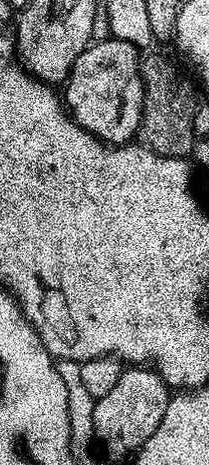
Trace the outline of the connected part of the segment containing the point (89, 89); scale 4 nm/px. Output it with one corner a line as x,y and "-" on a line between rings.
96,39
81,53
77,62
73,62
65,81
65,107
71,113
71,119
95,139
108,146
130,144
136,139
142,122
141,52
124,40
106,39

